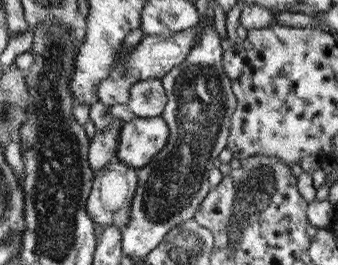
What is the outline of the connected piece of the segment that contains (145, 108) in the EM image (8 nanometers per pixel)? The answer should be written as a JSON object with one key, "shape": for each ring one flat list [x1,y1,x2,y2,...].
{"shape":[[162,79,138,80,136,83,132,83,130,93,131,96,127,104,135,117,155,118,162,116,168,101]]}

